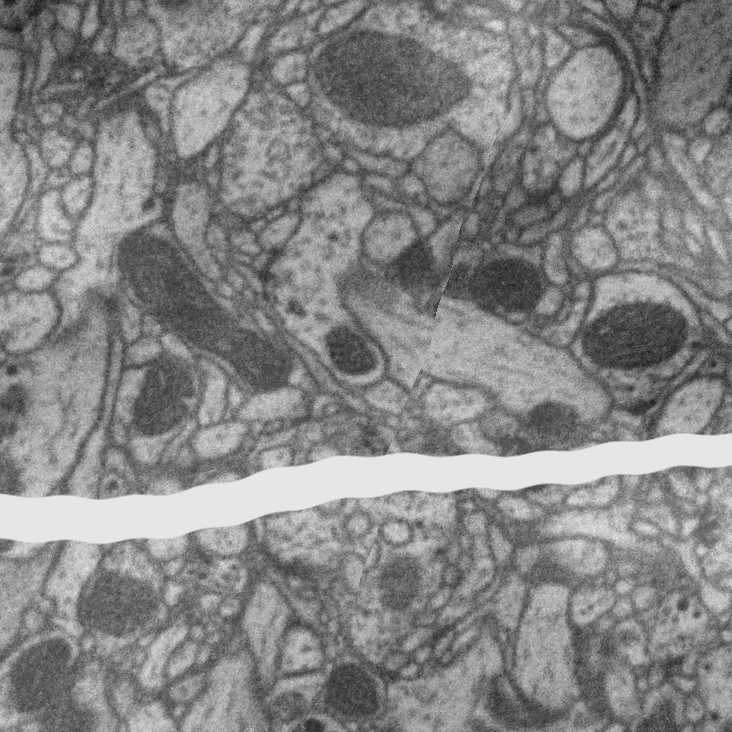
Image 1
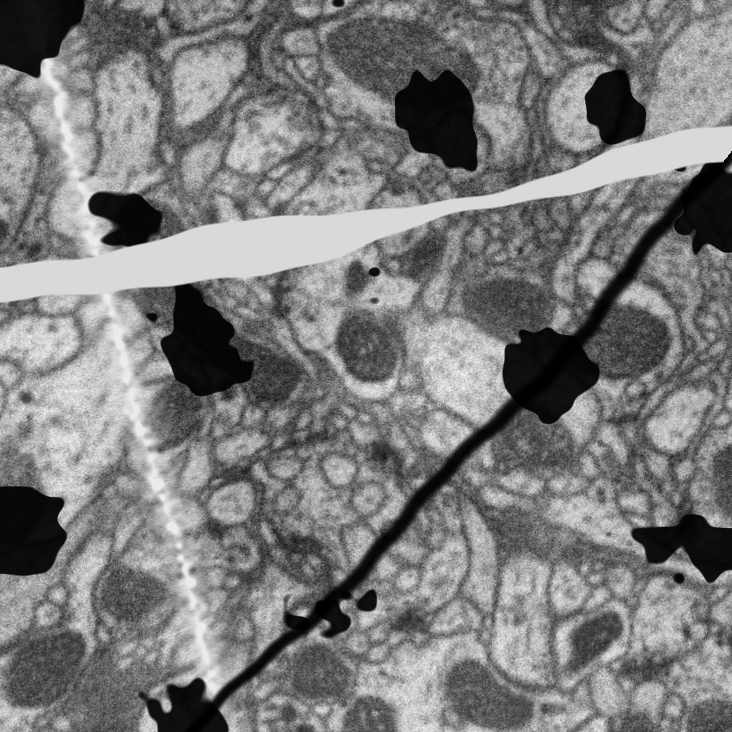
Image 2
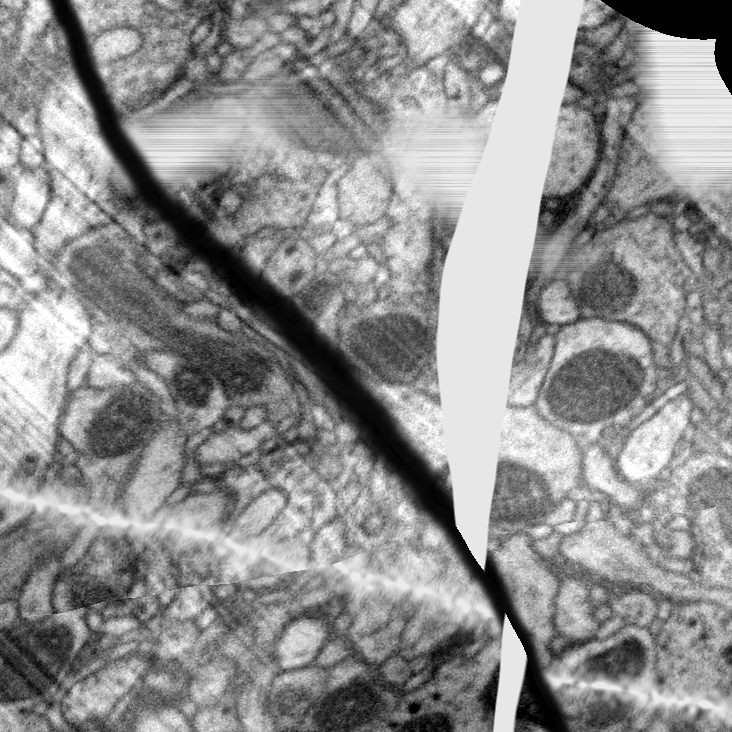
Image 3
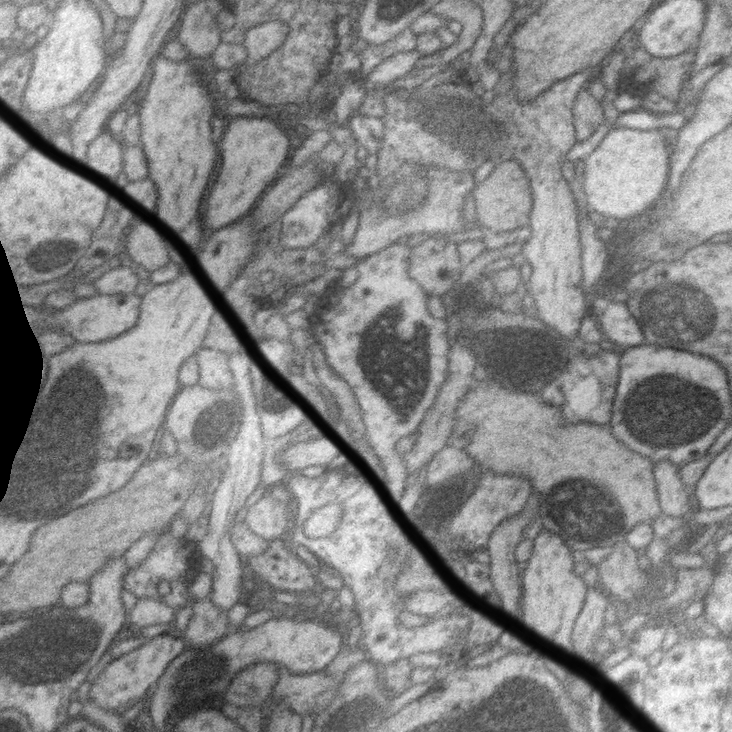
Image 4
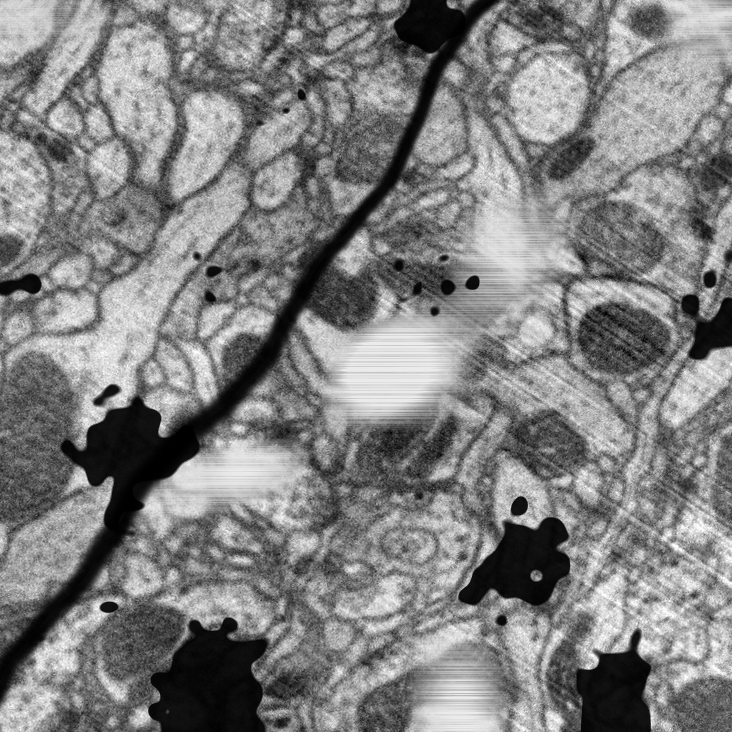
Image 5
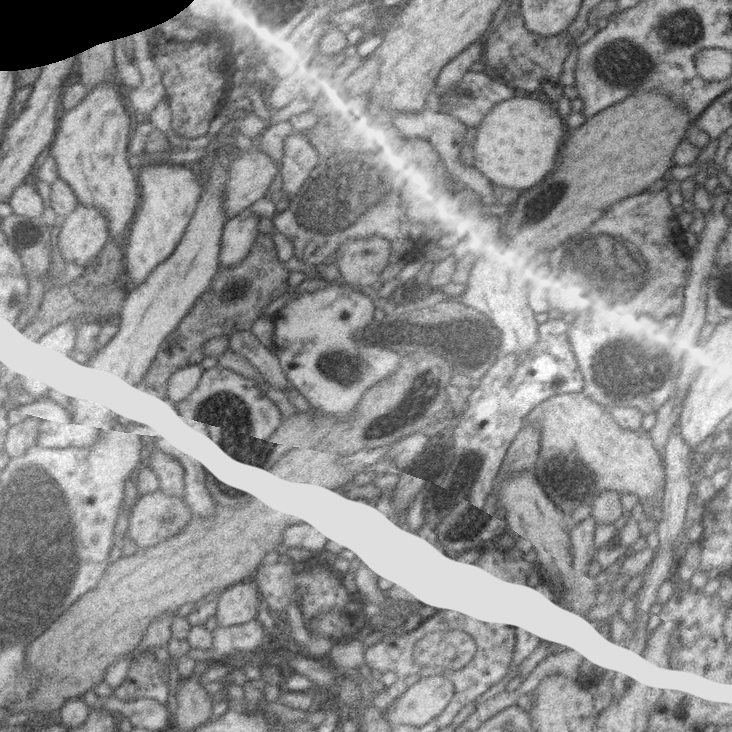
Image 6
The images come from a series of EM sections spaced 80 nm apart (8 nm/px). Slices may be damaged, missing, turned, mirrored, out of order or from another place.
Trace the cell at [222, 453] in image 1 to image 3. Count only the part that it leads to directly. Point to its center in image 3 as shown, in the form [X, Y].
[227, 446]

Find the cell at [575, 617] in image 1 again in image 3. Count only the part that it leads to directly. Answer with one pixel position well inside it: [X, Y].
[574, 622]

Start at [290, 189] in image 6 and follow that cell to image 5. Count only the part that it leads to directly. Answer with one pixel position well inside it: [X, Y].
[338, 102]

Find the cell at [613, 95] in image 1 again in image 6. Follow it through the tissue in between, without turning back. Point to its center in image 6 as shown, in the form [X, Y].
[518, 143]

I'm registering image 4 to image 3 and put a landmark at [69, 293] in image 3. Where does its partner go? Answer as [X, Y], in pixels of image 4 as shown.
[191, 286]

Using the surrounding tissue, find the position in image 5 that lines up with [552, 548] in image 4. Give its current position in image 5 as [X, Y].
[518, 477]

